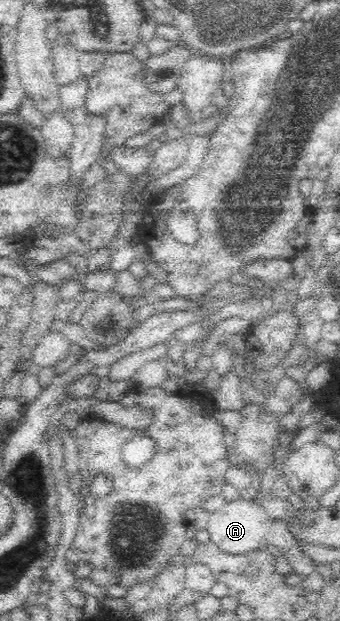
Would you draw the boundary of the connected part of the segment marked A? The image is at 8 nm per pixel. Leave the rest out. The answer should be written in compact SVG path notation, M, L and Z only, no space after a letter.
M246 495L246 498L238 498L234 502L230 502L226 506L224 512L218 512L218 514L210 514L210 522L208 522L208 534L212 538L212 542L218 546L221 552L230 552L230 554L244 554L244 552L250 552L250 550L256 550L256 540L262 538L262 528L260 526L271 523L271 515L268 514L266 509L260 508L260 504L252 502L250 495Z

